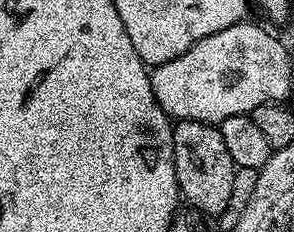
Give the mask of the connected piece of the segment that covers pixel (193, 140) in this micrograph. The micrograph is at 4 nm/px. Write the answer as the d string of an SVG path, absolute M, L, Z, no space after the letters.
M195 120L178 121L173 127L173 163L177 188L184 201L186 198L199 213L213 214L212 216L219 216L223 208L227 208L227 203L231 200L231 184L235 167L231 160L231 152L227 152L227 144L223 144L223 136L216 125Z

